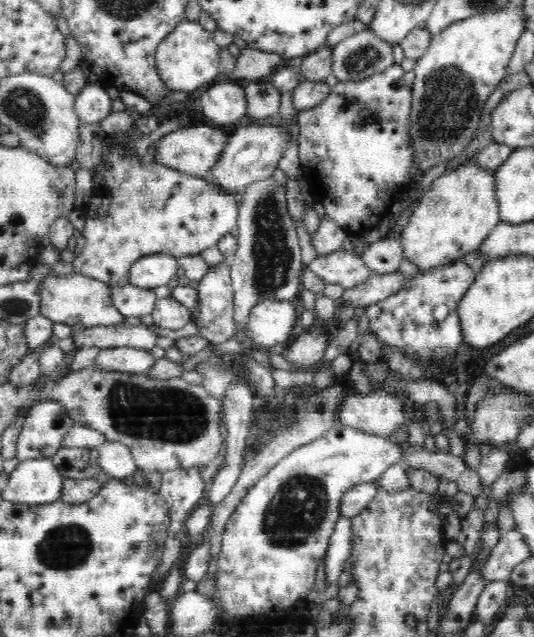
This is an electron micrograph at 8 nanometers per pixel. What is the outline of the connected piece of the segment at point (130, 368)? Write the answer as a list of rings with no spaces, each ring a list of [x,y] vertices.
[[[111,347],[100,350],[95,362],[96,366],[102,370],[146,374],[156,363],[156,359],[150,350],[138,350],[134,347]]]

